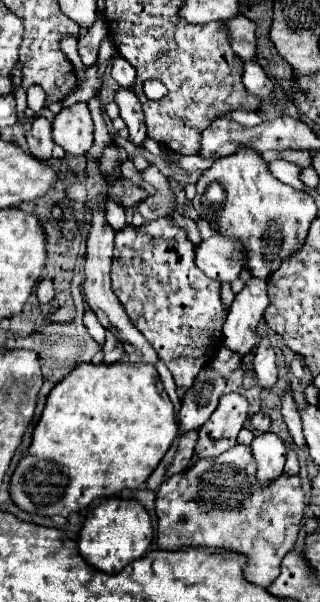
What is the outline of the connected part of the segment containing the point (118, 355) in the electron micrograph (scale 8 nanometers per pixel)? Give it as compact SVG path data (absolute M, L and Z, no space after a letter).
M107 332L107 342L103 346L103 362L111 364L111 362L117 362L117 360L123 360L123 356L125 356L123 344L119 344L115 340L115 336L111 336L111 332Z

